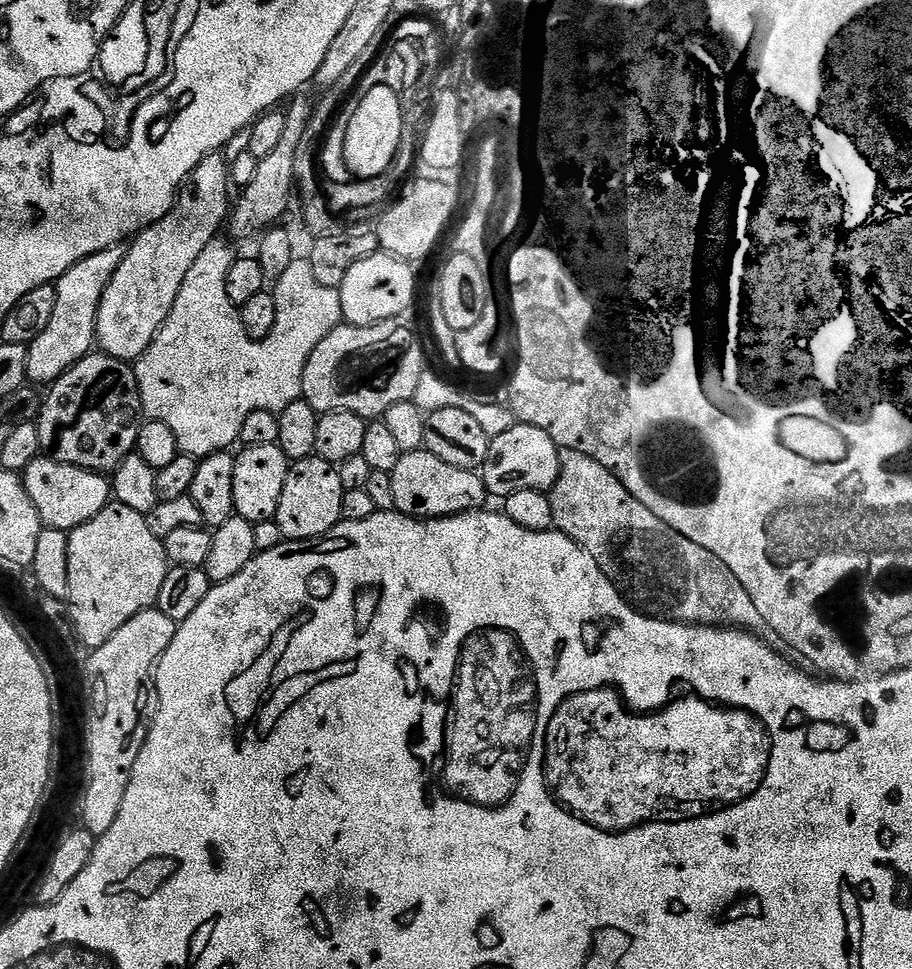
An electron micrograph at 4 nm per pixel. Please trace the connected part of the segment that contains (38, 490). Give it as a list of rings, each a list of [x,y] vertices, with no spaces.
[[[43,454],[26,466],[22,479],[26,494],[30,494],[30,502],[34,502],[34,510],[38,510],[41,525],[67,533],[82,526],[82,522],[90,522],[90,518],[94,518],[94,514],[102,511],[113,499],[112,485],[107,475],[63,464]]]

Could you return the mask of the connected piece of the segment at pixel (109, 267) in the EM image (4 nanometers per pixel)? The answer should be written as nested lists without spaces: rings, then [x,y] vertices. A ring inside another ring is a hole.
[[[117,246],[100,250],[98,254],[90,254],[86,258],[82,258],[82,262],[70,266],[70,270],[66,270],[66,274],[62,274],[62,278],[56,281],[58,299],[54,305],[54,314],[50,317],[46,330],[42,330],[42,334],[38,334],[38,338],[34,338],[34,342],[28,345],[28,380],[33,385],[51,386],[55,384],[58,377],[66,374],[66,370],[70,370],[79,360],[86,358],[97,347],[98,306],[102,302],[102,294],[106,294],[106,286],[110,282],[110,278],[114,278],[114,270],[118,270],[118,266],[122,266],[124,253],[125,249]]]

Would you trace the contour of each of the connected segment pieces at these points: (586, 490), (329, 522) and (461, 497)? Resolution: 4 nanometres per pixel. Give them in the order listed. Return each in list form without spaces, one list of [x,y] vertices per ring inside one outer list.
[[[569,448],[560,454],[560,473],[556,485],[550,490],[550,506],[554,510],[553,529],[566,534],[578,546],[582,546],[598,562],[608,579],[620,589],[625,600],[644,615],[657,620],[671,620],[678,624],[703,624],[705,626],[731,626],[736,630],[760,630],[765,627],[758,606],[746,594],[746,586],[730,574],[721,560],[714,558],[710,550],[702,550],[690,538],[668,528],[606,466],[594,462],[586,454],[578,454]]]
[[[318,455],[295,461],[286,474],[286,486],[282,486],[282,498],[278,498],[275,522],[282,530],[284,540],[319,540],[333,526],[340,523],[342,498],[340,469]]]
[[[427,450],[403,453],[398,466],[394,466],[391,473],[395,511],[402,513],[404,516],[415,516],[417,520],[440,520],[444,516],[461,516],[464,512],[483,509],[485,507],[484,500],[489,499],[483,479],[473,469],[450,466],[450,462],[442,462],[442,458],[438,458]]]

